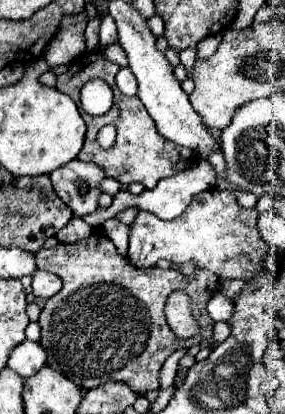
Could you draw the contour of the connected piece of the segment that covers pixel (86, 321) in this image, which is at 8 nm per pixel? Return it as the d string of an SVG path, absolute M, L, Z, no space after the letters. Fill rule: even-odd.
M94 232L90 238L74 242L74 244L58 244L52 250L40 250L36 254L36 266L40 270L54 272L62 278L64 286L62 290L46 300L46 306L40 314L40 326L42 326L42 338L40 344L48 352L46 364L58 372L62 372L66 378L70 378L74 384L78 384L84 390L98 388L106 382L124 382L128 384L136 394L144 394L150 390L158 390L158 372L164 364L164 360L178 348L178 346L192 346L198 344L202 338L210 340L212 332L212 320L208 324L208 312L206 304L212 298L212 294L220 288L220 280L214 272L198 270L190 276L184 276L180 270L160 270L160 268L136 268L126 258L122 258L116 252L116 246L104 232ZM172 292L184 292L192 300L194 316L198 316L198 324L204 332L198 336L182 342L176 338L176 334L168 328L164 306Z

